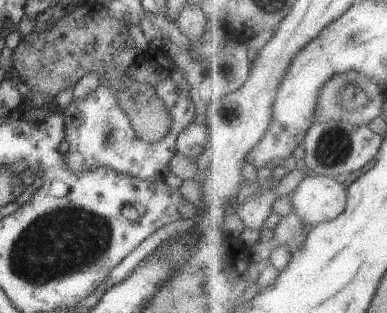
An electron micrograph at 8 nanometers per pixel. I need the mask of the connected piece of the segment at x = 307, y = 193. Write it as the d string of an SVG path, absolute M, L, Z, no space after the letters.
M311 173L292 196L295 212L309 227L338 219L349 208L349 188L327 175Z

